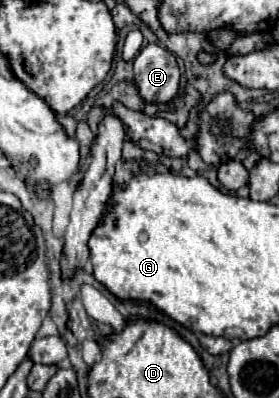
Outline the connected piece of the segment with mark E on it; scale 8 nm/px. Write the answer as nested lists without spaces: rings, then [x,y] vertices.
[[[149,43],[133,61],[135,83],[147,103],[167,105],[179,91],[179,67],[175,55],[167,49]]]

